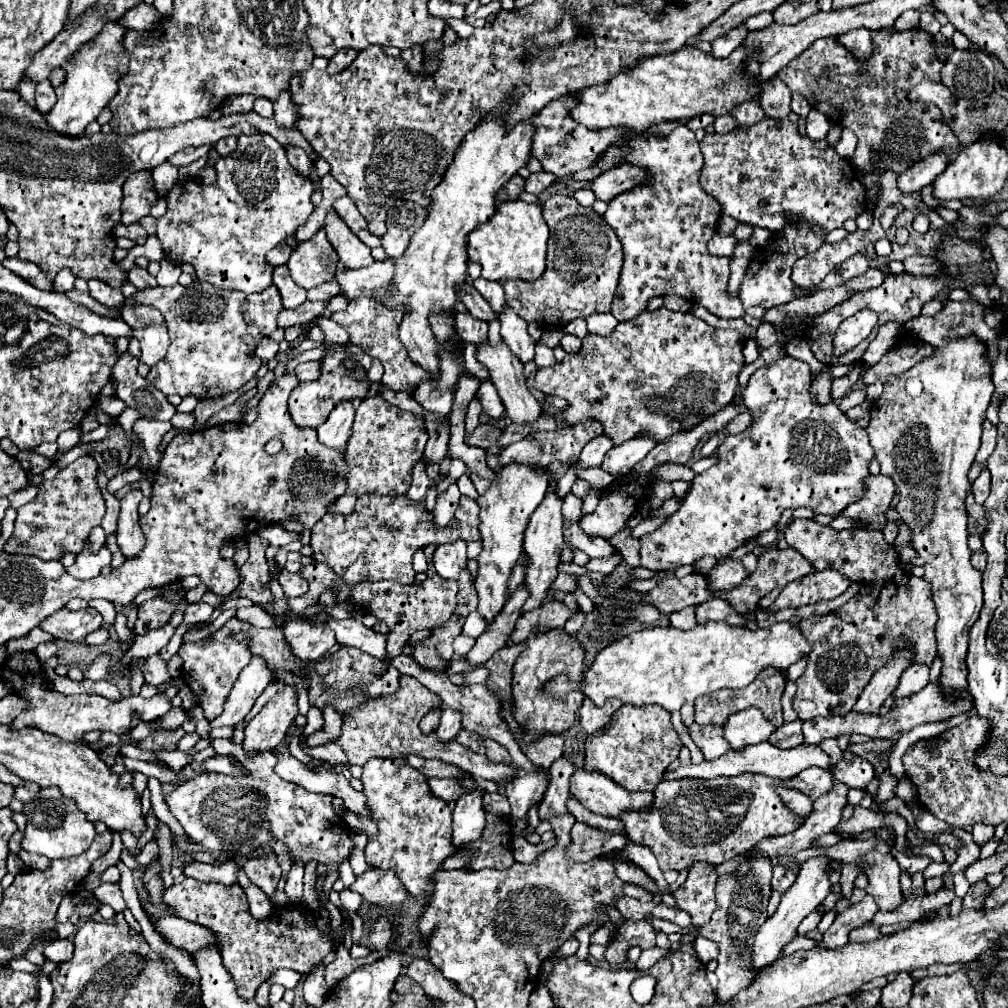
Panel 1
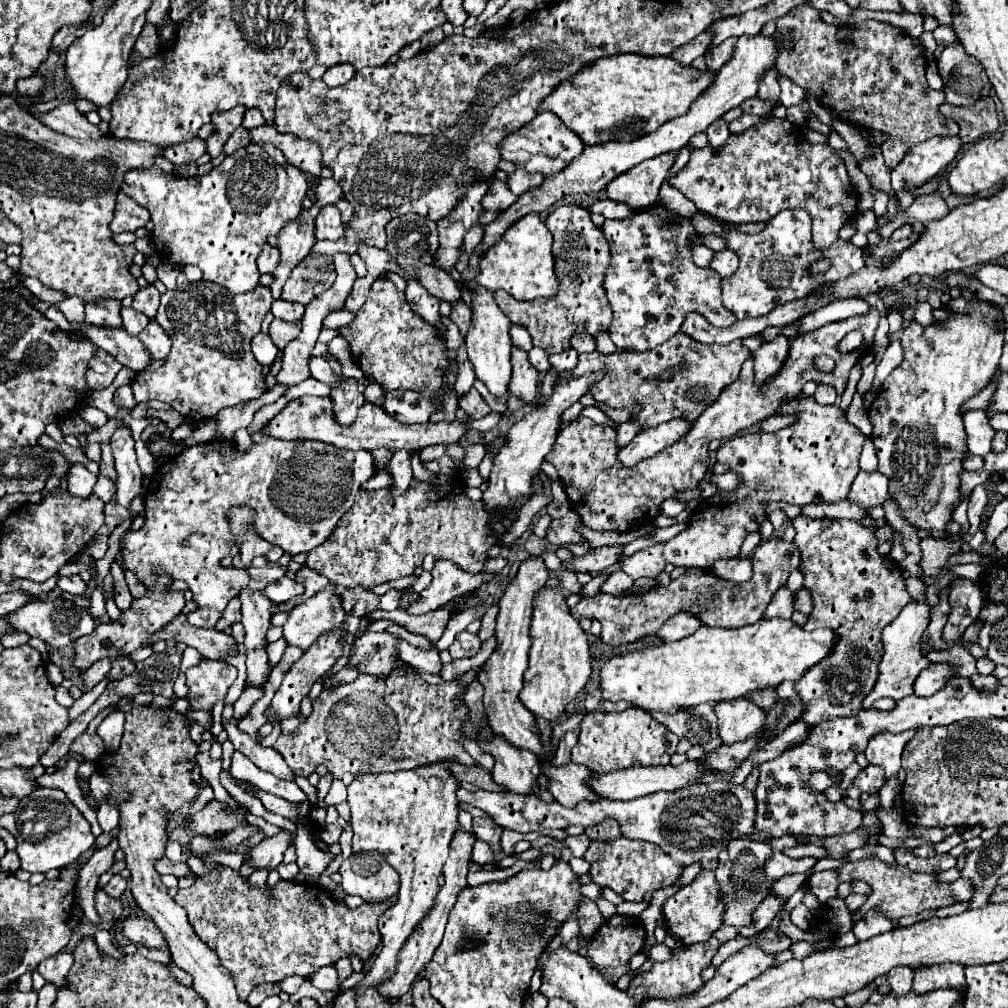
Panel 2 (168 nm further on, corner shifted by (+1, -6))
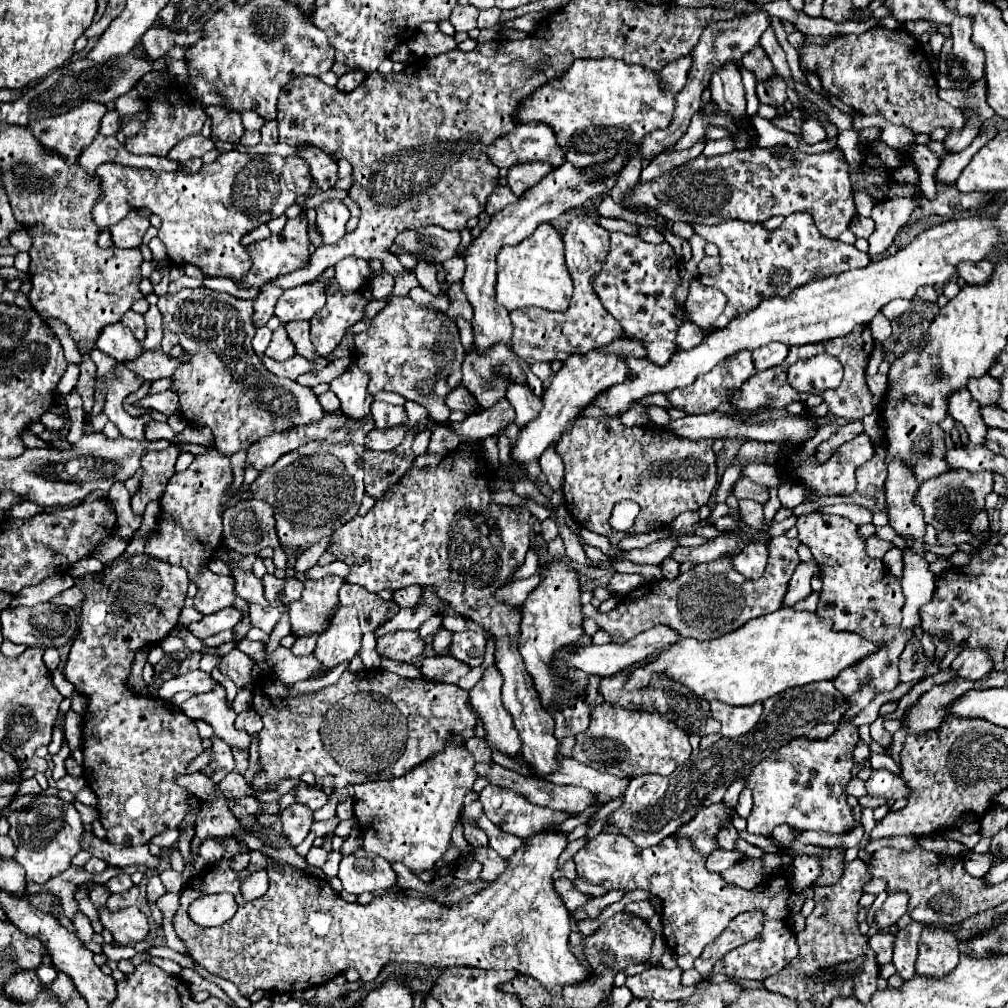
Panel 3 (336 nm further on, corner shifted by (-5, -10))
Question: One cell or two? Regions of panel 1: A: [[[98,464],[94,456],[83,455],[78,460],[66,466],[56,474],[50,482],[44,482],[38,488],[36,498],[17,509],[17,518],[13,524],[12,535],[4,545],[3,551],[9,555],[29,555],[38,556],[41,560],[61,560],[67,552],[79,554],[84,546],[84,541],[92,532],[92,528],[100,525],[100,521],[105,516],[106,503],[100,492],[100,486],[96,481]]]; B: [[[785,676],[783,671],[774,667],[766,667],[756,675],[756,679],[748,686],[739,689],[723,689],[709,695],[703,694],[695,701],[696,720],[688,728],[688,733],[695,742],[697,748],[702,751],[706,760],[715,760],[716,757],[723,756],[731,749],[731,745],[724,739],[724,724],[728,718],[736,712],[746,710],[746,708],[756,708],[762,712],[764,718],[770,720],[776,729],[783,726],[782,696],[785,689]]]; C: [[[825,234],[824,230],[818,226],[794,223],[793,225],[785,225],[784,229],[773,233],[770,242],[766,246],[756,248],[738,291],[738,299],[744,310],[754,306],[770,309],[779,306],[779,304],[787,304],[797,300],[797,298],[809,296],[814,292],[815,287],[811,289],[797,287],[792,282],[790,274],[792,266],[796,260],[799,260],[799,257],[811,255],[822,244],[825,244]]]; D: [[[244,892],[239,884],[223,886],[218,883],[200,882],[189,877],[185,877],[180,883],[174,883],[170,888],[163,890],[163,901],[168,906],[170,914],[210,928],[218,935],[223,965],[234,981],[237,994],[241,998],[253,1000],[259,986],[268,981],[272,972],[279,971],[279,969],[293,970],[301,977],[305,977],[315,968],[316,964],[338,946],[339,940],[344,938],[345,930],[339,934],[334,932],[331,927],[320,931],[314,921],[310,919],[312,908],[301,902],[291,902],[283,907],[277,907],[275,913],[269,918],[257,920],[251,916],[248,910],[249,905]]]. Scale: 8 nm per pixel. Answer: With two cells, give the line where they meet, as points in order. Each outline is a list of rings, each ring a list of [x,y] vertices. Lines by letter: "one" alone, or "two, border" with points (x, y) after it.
A: one
B: two, border (695, 723), (702, 726), (716, 724), (723, 727)
C: one
D: one

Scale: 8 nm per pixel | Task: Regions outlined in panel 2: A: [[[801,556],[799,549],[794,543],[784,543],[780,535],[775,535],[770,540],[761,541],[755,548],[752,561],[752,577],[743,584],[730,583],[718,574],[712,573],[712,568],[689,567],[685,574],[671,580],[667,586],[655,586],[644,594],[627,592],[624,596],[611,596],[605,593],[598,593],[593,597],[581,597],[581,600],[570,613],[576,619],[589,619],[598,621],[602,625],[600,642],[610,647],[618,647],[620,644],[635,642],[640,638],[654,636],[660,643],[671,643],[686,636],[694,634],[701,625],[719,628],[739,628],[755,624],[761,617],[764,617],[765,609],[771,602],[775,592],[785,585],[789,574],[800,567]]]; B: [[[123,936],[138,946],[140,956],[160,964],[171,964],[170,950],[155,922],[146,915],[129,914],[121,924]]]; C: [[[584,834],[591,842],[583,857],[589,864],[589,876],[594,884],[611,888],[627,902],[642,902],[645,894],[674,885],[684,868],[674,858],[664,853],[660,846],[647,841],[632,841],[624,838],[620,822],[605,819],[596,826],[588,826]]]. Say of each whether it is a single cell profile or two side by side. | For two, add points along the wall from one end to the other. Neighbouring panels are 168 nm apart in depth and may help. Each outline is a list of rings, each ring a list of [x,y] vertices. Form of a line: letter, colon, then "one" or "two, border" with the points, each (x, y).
A: two, border (702, 624), (692, 613), (681, 611), (670, 617), (652, 635)
B: two, border (137, 945), (152, 947), (166, 947)
C: two, border (622, 835), (611, 839), (596, 838), (591, 840)

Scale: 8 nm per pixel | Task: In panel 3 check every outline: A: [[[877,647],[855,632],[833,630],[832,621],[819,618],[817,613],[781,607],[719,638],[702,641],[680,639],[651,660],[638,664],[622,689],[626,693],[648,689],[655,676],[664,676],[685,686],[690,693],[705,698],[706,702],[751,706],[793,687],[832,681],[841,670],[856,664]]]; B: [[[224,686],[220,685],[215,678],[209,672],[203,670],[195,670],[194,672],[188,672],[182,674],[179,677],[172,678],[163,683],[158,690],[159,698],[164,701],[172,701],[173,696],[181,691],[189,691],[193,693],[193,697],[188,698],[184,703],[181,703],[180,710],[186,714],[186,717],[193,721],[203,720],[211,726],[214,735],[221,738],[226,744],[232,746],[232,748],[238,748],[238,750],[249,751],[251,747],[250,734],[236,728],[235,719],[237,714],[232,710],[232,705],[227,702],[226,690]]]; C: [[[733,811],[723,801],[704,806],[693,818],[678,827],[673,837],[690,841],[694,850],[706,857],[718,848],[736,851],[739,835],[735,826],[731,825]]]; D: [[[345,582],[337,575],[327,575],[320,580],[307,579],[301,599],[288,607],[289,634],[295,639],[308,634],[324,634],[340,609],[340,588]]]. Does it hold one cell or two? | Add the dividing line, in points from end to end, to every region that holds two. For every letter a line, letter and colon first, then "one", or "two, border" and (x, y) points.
A: one
B: two, border (219, 685), (208, 692), (193, 695)
C: two, border (730, 825), (726, 826), (718, 834), (716, 841), (719, 847)
D: one

